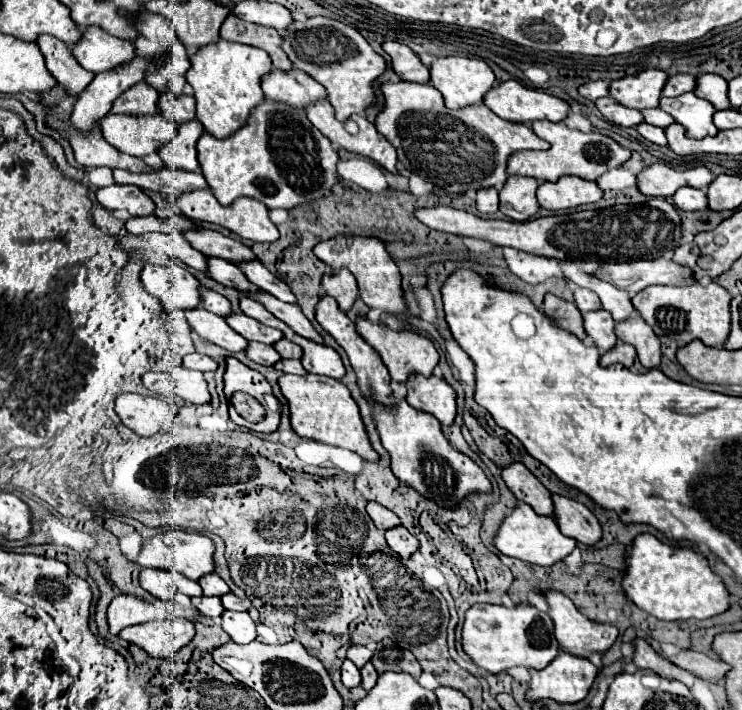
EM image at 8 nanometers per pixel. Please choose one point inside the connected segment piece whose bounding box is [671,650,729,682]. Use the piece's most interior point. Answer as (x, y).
(709, 668)

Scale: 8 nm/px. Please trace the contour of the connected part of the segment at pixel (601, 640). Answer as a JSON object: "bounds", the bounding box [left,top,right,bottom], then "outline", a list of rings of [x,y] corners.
{"bounds":[547,590,619,658],"outline":[[[555,590],[547,592],[547,604],[559,646],[575,656],[587,658],[591,652],[605,652],[619,634],[615,626],[601,626],[579,614],[573,602]]]}

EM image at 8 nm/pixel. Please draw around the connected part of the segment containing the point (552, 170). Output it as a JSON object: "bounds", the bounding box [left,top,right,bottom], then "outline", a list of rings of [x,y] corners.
{"bounds":[509,120,631,180],"outline":[[[547,120],[533,122],[531,126],[533,126],[533,132],[537,132],[539,138],[545,138],[551,144],[551,148],[545,150],[545,152],[513,154],[513,158],[509,158],[509,174],[533,176],[537,180],[557,180],[559,176],[571,174],[571,176],[579,176],[583,180],[597,180],[607,170],[619,168],[631,158],[631,150],[619,146],[613,138],[597,134],[597,132],[585,134],[585,132],[569,130],[565,126],[565,122],[553,124],[553,122],[547,122]]]}

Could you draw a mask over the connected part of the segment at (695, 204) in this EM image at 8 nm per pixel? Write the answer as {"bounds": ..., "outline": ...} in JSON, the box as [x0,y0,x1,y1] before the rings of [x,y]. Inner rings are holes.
{"bounds":[673,188,707,210],"outline":[[[681,188],[673,196],[673,202],[681,210],[707,210],[707,194],[697,188]]]}

